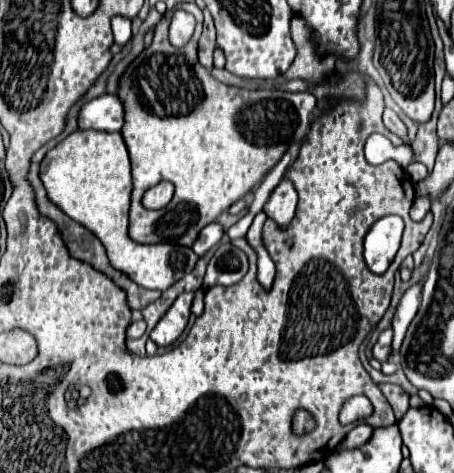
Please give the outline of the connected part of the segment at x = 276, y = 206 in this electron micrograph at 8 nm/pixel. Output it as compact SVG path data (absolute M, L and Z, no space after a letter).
M282 179L278 183L278 187L270 193L270 197L264 203L262 211L272 221L276 221L280 227L286 227L292 221L292 217L294 217L296 203L298 203L298 195L296 195L294 185L288 179Z

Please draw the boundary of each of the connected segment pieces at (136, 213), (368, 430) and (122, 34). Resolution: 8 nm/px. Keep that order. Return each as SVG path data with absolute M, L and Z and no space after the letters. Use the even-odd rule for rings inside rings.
M182 3L182 9L184 11L190 11L198 23L196 23L196 31L190 39L190 43L186 43L182 49L176 49L168 43L168 23L170 23L170 17L172 17L174 11L166 11L166 15L162 15L162 19L156 23L154 27L154 39L152 43L132 61L132 65L128 65L128 69L122 73L120 81L118 81L118 97L122 99L122 105L126 105L126 123L122 125L122 137L124 137L124 143L128 147L128 153L130 153L130 163L132 163L132 183L134 183L134 191L132 191L132 205L130 205L130 237L136 241L136 243L174 243L174 245L186 245L186 247L192 247L194 239L198 237L198 233L212 221L218 219L220 213L224 213L234 201L242 199L244 195L248 195L260 181L262 181L262 175L268 173L278 161L280 157L284 155L284 151L288 149L288 143L294 139L296 131L300 129L300 121L302 121L302 135L308 131L310 127L310 113L312 109L316 107L316 97L308 91L304 93L290 93L290 91L268 91L268 89L256 89L256 91L248 91L248 89L238 89L238 87L230 87L230 85L224 85L220 81L216 81L208 69L204 69L200 63L198 63L198 57L196 57L196 45L198 45L198 37L202 33L202 11L194 5L194 3ZM160 181L170 181L174 183L174 197L172 201L158 209L158 211L148 211L142 207L140 199L142 199L142 193L150 187L154 187L156 183Z
M360 423L360 425L356 425L348 435L346 435L346 439L338 445L338 449L350 449L350 447L360 447L360 445L364 445L370 437L372 437L372 427L370 425L366 425L366 423Z
M114 17L112 19L112 33L114 33L114 43L124 47L130 37L132 37L132 31L130 31L130 19L126 17Z

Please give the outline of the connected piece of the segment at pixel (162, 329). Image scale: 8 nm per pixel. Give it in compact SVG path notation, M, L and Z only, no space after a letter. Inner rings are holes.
M182 293L174 305L166 311L166 315L158 321L158 325L152 329L150 339L158 345L158 347L166 347L170 343L174 343L182 331L186 329L188 317L190 317L190 305L192 305L192 297L194 293Z

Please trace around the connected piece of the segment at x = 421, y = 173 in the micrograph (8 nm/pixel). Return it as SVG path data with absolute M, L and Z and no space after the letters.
M417 161L406 167L406 173L408 173L412 181L422 181L422 179L424 179L424 177L428 175L428 171L426 171L426 167L424 167L424 164Z

